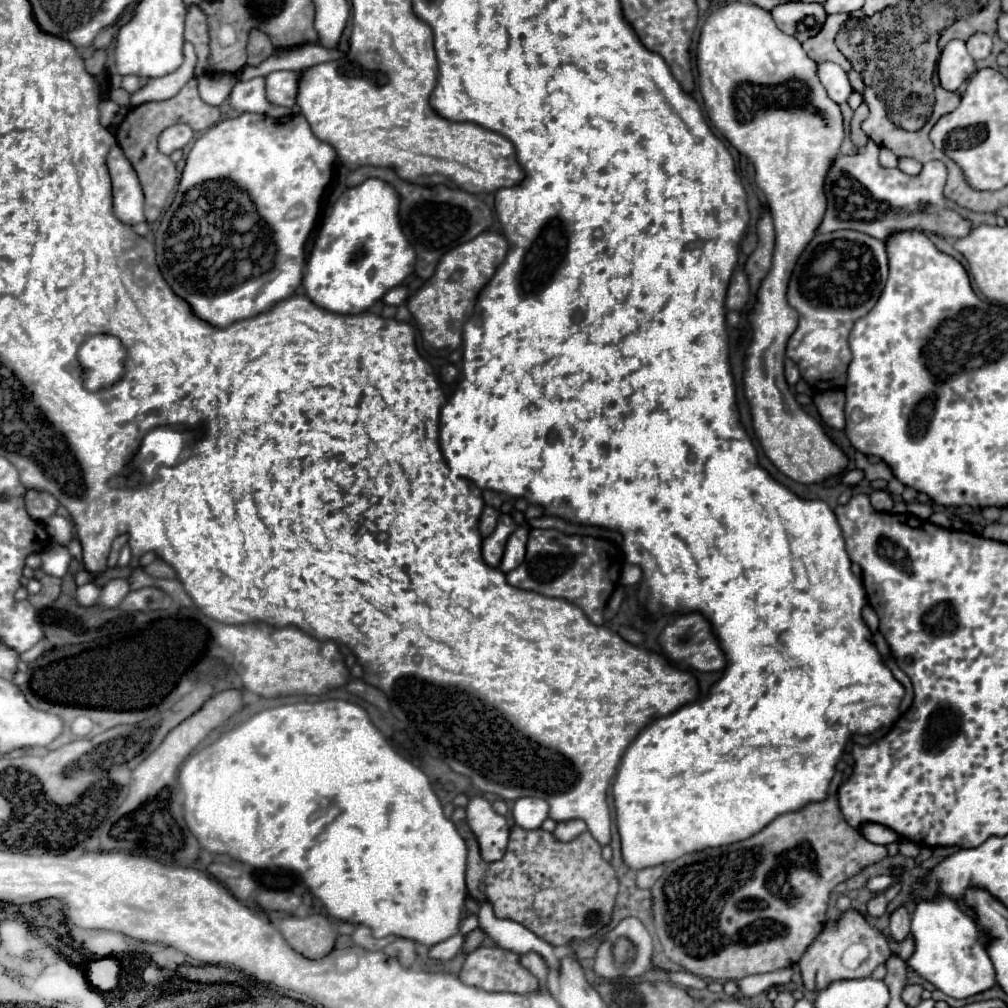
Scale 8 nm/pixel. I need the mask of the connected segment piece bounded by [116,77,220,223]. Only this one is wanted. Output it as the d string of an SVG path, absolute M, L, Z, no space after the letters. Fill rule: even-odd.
M196 77L192 81L188 81L176 97L172 97L168 101L144 103L140 107L134 107L126 115L126 119L122 121L122 125L116 131L116 137L118 137L118 145L122 147L122 151L126 153L126 157L130 159L132 167L136 169L136 173L140 177L140 183L142 183L142 189L144 189L144 195L146 195L144 215L146 215L148 223L154 223L162 215L162 209L164 209L168 197L174 191L174 185L178 183L178 173L176 173L174 161L158 151L156 141L158 141L160 133L166 127L176 125L176 123L186 123L194 131L204 131L204 129L216 125L218 119L220 119L220 109L210 107L200 99L198 89L196 89Z

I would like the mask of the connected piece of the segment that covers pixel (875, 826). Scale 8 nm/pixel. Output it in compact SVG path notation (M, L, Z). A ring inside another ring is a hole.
M862 823L858 827L858 833L870 841L870 843L876 843L876 845L890 845L890 843L898 843L900 841L900 835L880 823Z

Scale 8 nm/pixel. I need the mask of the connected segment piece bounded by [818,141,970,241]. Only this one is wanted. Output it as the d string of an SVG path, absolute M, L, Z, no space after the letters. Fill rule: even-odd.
M868 141L864 149L850 157L838 157L826 177L826 197L828 209L818 227L818 233L830 233L838 229L856 229L880 241L894 231L920 229L938 233L944 237L964 237L970 233L970 223L962 219L956 211L946 207L944 183L946 167L940 161L930 161L924 165L922 173L912 177L900 169L886 169L878 165L880 147Z

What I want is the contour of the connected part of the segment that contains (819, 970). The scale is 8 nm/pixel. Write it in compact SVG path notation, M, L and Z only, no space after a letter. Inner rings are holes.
M854 909L844 911L834 923L826 925L816 941L806 949L804 957L800 957L798 965L802 971L802 981L808 991L820 991L832 981L840 979L862 979L870 977L870 973L880 965L886 963L892 955L886 937L868 925L866 917Z

